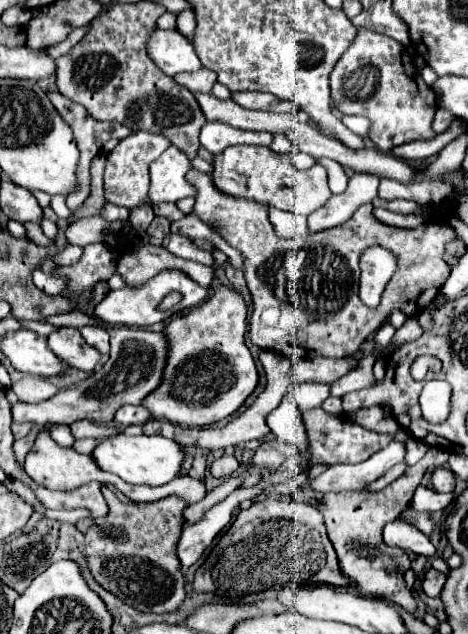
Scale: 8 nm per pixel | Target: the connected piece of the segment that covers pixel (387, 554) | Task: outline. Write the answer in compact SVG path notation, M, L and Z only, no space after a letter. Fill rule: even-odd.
M430 447L428 453L412 467L406 469L402 477L392 481L386 489L378 493L368 491L354 491L354 493L330 493L318 505L320 513L324 515L328 537L338 553L340 569L346 577L350 577L360 595L368 597L384 597L390 603L404 607L408 613L416 613L418 605L414 595L404 583L404 571L410 567L410 559L406 551L388 547L382 541L382 527L394 519L400 519L400 513L410 505L414 489L420 485L424 473L432 467L440 467L448 461L450 453L442 447Z

